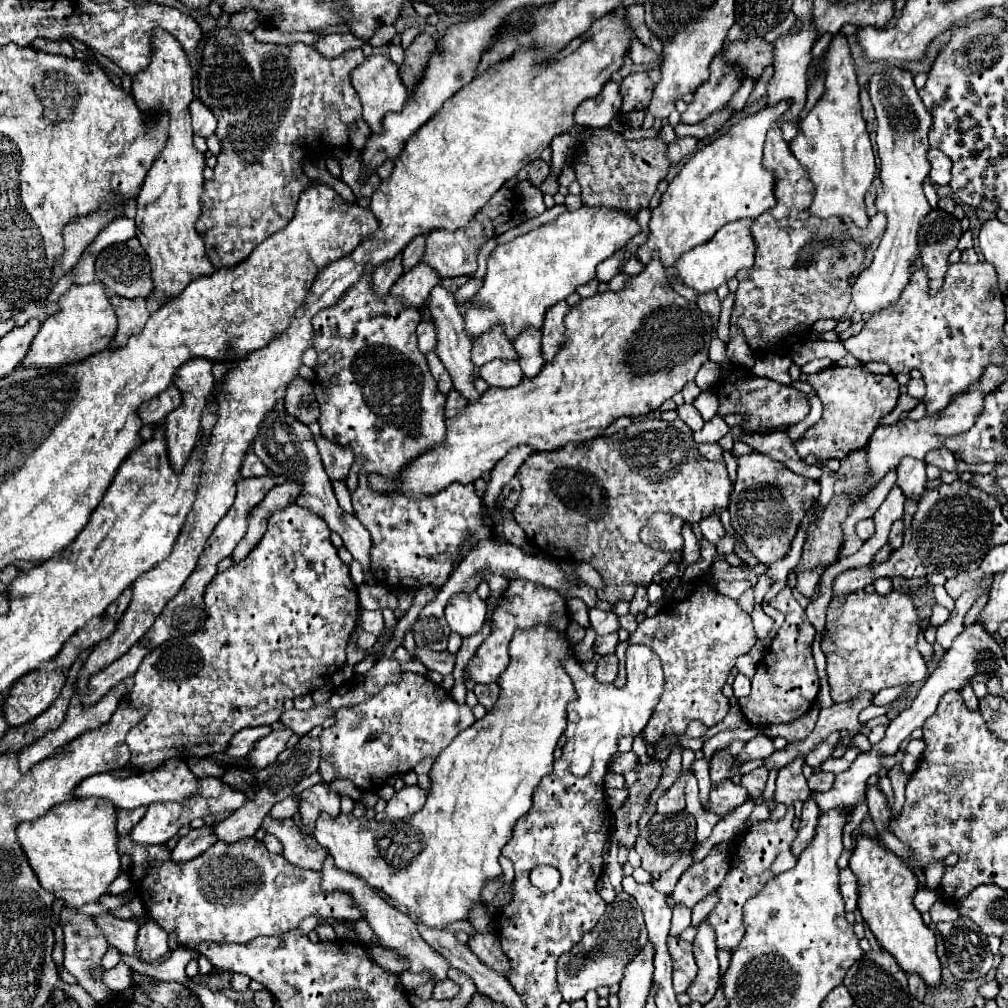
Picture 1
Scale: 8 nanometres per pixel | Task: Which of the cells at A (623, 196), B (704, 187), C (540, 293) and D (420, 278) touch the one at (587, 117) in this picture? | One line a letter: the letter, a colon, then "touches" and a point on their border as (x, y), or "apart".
A: touches (598, 127)
B: apart
C: apart
D: apart

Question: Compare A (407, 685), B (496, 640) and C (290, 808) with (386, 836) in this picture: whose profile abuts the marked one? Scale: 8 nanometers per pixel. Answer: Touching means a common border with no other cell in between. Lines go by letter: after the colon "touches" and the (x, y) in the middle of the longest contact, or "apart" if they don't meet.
A: touches (454, 738)
B: touches (524, 628)
C: apart

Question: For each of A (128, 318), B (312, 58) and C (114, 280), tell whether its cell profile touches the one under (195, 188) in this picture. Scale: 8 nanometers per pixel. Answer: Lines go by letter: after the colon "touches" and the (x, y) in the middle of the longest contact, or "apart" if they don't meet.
A: touches (146, 306)
B: touches (200, 233)
C: touches (148, 264)

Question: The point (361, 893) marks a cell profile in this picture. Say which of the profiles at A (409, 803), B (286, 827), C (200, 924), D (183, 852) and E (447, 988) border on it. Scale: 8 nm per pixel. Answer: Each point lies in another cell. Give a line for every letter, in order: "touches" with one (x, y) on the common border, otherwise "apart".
A: apart
B: touches (323, 863)
C: touches (342, 891)
D: apart
E: touches (436, 983)

